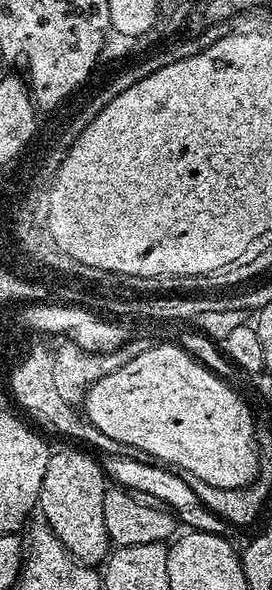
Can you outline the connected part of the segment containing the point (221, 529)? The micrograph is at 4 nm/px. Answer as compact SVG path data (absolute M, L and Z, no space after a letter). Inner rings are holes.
M107 455L107 457L103 459L102 465L105 475L107 475L111 481L113 478L113 480L116 481L113 483L115 483L117 487L129 492L135 492L140 496L147 496L149 499L163 504L167 509L172 511L173 515L175 515L183 525L184 522L188 525L185 527L187 527L189 531L202 534L218 534L221 536L229 533L230 527L228 523L222 521L214 512L210 512L202 504L202 500L198 500L198 496L194 496L194 492L190 492L190 481L187 477L181 476L179 473L173 472L163 465L140 464L138 460L124 459L122 455Z

